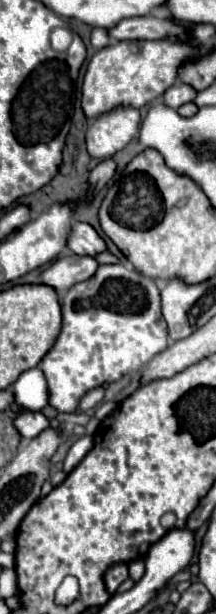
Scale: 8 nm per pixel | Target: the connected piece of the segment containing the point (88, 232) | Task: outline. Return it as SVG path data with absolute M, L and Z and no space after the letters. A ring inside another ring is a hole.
M75 223L71 229L71 239L69 239L69 249L77 255L99 255L107 251L107 245L103 237L89 225L89 223Z

